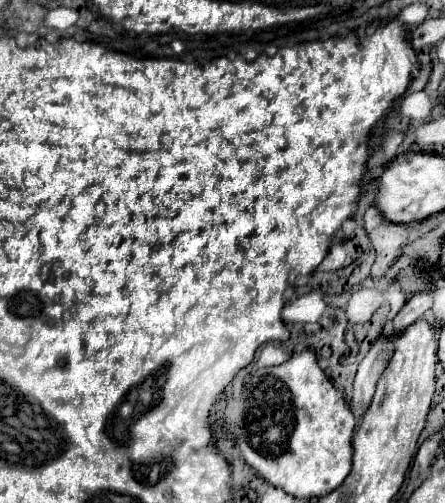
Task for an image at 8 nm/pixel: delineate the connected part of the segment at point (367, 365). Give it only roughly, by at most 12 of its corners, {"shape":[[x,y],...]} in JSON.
{"shape":[[380,338],[360,362],[352,386],[352,410],[368,408],[382,362],[392,350]]}

